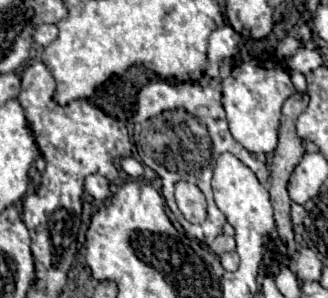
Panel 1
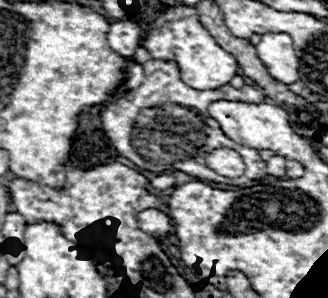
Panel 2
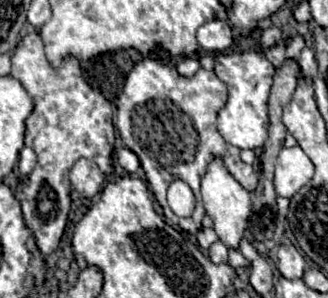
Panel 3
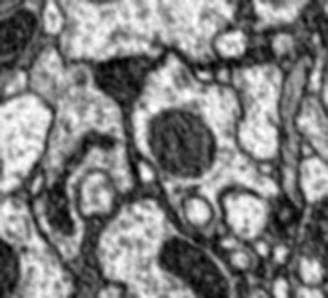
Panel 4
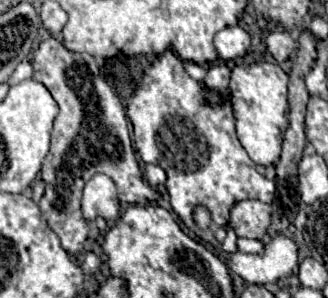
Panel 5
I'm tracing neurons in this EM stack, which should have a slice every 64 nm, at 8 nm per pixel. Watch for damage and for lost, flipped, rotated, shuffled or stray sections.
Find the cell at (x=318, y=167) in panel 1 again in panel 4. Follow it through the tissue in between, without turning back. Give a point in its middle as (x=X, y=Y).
(x=316, y=180)

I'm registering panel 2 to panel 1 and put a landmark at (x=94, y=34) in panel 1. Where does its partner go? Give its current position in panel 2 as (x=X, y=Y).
(x=31, y=128)

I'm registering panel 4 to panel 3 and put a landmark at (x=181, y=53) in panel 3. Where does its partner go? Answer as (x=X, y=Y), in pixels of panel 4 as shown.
(x=198, y=65)

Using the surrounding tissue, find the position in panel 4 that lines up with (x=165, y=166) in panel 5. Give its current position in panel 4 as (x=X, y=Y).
(x=163, y=164)

